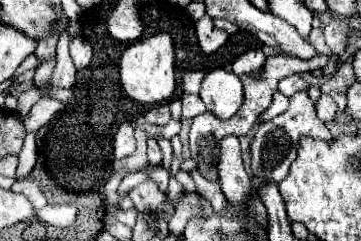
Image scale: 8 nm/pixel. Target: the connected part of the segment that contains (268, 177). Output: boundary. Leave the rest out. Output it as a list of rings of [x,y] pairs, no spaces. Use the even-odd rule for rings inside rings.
[[[307,91],[295,93],[289,101],[289,109],[277,117],[273,117],[271,121],[265,121],[257,127],[253,139],[251,139],[251,189],[253,193],[259,195],[261,185],[267,183],[279,183],[287,177],[291,163],[297,157],[297,145],[299,145],[299,137],[301,135],[311,135],[317,139],[325,139],[331,141],[333,135],[329,133],[327,125],[315,115],[315,105],[311,103]]]

